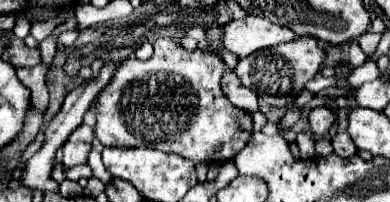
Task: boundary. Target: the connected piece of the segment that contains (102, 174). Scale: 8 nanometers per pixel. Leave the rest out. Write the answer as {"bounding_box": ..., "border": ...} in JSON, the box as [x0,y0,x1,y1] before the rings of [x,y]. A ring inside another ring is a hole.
{"bounding_box":[87,148,112,184],"border":[[[94,148],[91,150],[87,163],[90,165],[93,175],[99,178],[104,184],[108,184],[112,181],[112,176],[104,166],[99,150]]]}

